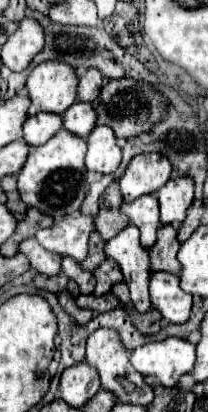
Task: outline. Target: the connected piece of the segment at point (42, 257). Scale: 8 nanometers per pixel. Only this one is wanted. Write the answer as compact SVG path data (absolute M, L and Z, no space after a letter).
M36 238L24 240L20 244L20 252L30 258L32 268L36 268L40 274L44 274L44 276L56 276L56 274L60 274L62 256L58 256L54 252L48 252L46 248L42 248Z

